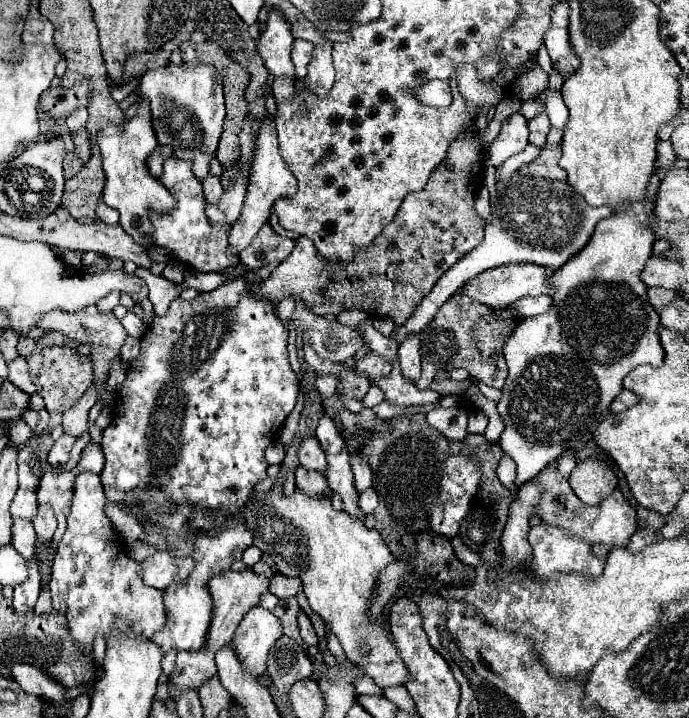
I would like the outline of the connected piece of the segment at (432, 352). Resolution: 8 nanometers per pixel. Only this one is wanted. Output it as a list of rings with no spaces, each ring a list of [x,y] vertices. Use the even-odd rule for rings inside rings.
[[[464,293],[450,297],[436,313],[436,317],[426,325],[426,329],[420,333],[422,339],[422,377],[416,381],[416,385],[420,389],[426,389],[428,383],[432,383],[434,375],[442,369],[456,369],[462,367],[470,373],[470,377],[474,381],[482,381],[490,387],[502,389],[504,381],[506,381],[506,361],[502,359],[502,355],[490,355],[490,357],[482,357],[476,339],[474,339],[474,325],[478,319],[486,319],[486,317],[496,317],[498,313],[486,305],[480,305],[476,301],[472,301],[470,297],[466,297]]]

